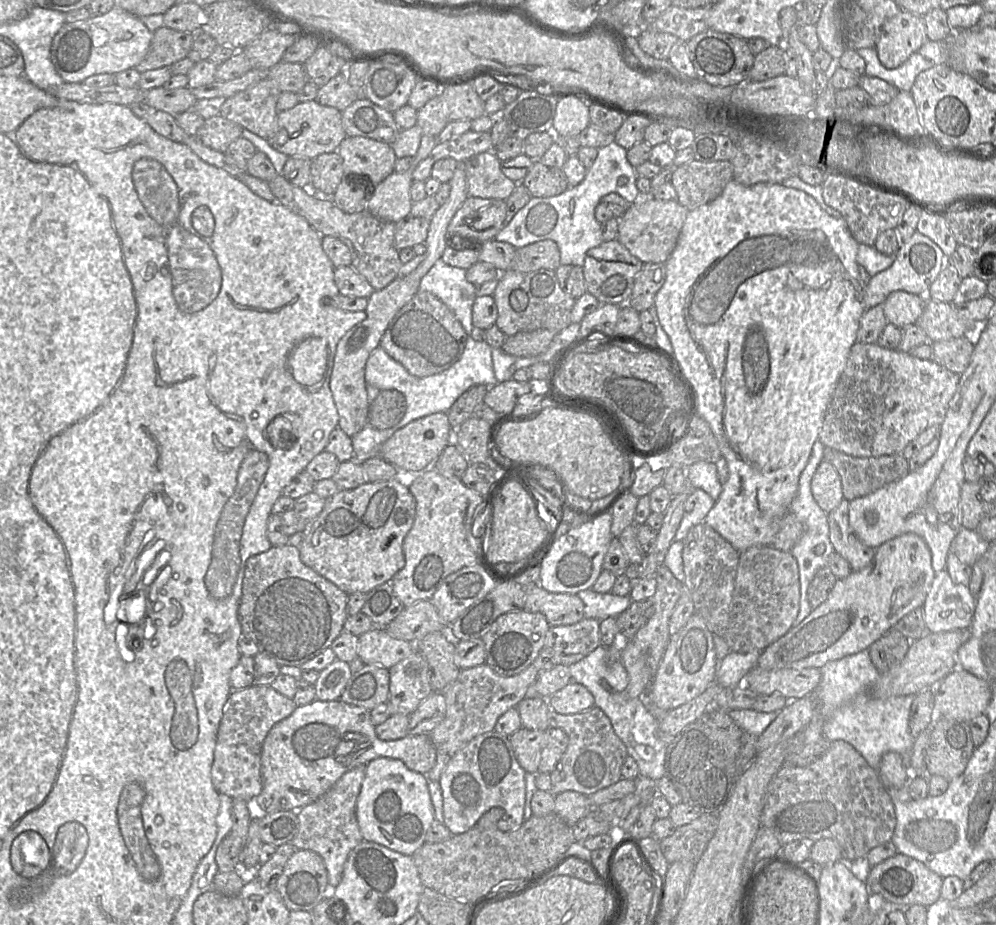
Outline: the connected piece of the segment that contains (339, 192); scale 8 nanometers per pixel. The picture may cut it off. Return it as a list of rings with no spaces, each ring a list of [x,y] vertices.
[[[345,177],[331,197],[332,202],[346,213],[366,211],[372,187],[364,180]]]

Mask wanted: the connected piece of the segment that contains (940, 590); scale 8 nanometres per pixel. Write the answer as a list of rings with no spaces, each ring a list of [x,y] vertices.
[[[945,569],[935,574],[931,589],[922,606],[924,622],[928,633],[939,633],[955,629],[970,628],[975,612],[975,597],[970,593],[969,586],[955,584]]]

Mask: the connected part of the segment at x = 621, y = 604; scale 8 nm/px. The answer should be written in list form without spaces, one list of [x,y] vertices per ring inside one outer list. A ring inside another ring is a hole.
[[[592,589],[582,590],[577,595],[584,603],[584,618],[593,618],[598,621],[617,617],[632,602],[629,594],[618,596],[612,592],[597,593]]]

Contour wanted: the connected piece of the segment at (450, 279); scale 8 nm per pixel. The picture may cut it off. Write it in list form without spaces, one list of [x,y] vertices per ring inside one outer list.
[[[441,258],[421,278],[419,285],[419,291],[435,295],[454,313],[468,336],[473,329],[472,307],[477,288],[466,279],[466,270],[450,266]]]

